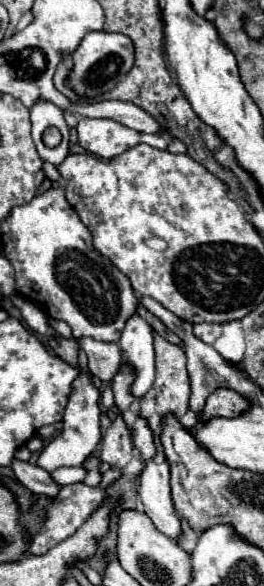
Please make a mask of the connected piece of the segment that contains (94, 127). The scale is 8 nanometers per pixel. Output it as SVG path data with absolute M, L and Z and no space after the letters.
M80 119L78 123L78 137L80 145L98 157L112 159L116 155L122 155L134 145L148 143L150 147L156 147L160 151L168 149L168 139L160 135L146 135L140 131L130 131L128 127L122 127L120 123L114 123L112 119Z

